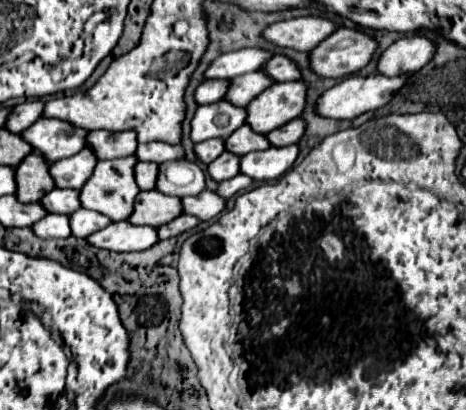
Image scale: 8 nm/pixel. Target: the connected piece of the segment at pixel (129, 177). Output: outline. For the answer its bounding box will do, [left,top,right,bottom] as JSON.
[81,156,139,220]

